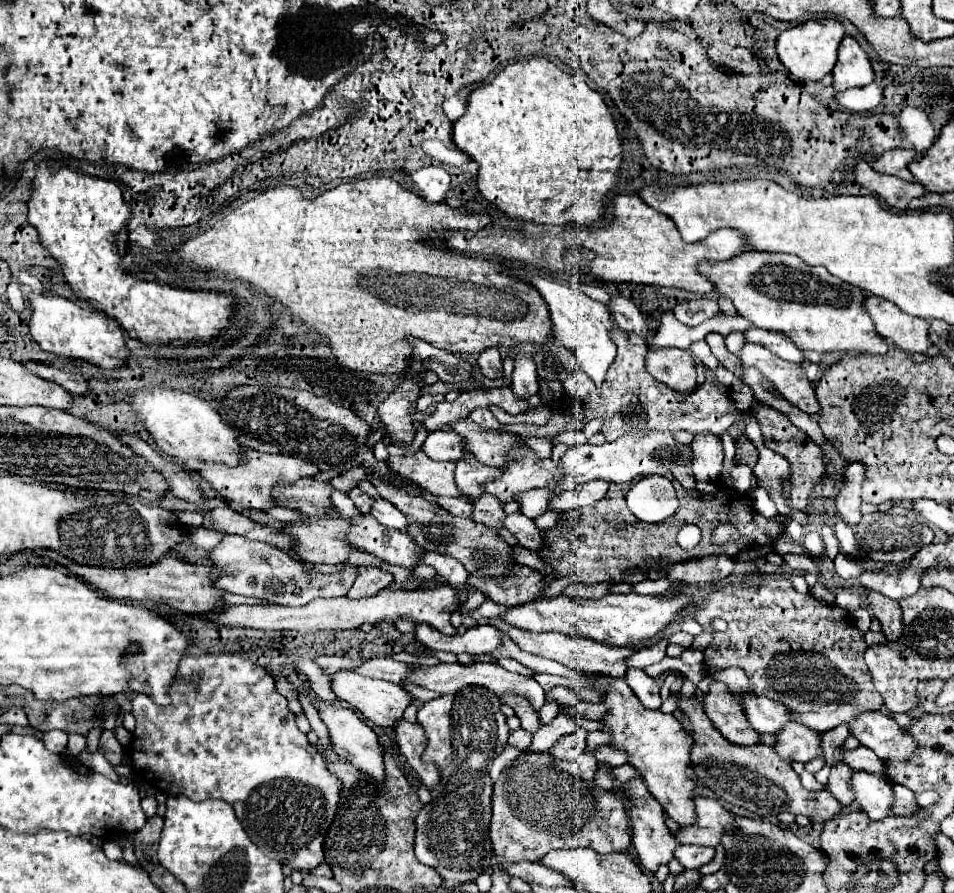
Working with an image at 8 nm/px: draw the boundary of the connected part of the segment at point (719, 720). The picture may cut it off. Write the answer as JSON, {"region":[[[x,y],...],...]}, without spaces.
{"region":[[[722,682],[710,686],[710,694],[704,700],[704,712],[728,742],[736,746],[762,744],[760,734],[750,726],[750,722],[746,722],[746,712],[738,702],[734,702],[734,698],[730,698],[730,690],[726,690]]]}

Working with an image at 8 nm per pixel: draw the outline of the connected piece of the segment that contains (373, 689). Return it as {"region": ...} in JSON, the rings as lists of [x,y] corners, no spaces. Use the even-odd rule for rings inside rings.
{"region":[[[338,670],[332,676],[332,690],[342,702],[348,702],[354,710],[362,712],[368,720],[372,720],[376,726],[382,728],[394,728],[394,724],[402,718],[404,710],[412,704],[412,696],[398,684],[384,682],[384,680],[374,680],[374,678],[364,678],[356,672],[350,670]]]}

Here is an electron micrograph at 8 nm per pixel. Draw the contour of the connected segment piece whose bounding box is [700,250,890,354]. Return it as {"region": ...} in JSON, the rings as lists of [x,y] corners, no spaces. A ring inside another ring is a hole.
{"region":[[[750,250],[726,262],[704,262],[700,270],[716,284],[720,294],[734,302],[740,316],[752,320],[758,328],[788,334],[802,350],[886,354],[890,348],[864,306],[864,290],[840,282],[822,266],[806,266],[798,256]]]}

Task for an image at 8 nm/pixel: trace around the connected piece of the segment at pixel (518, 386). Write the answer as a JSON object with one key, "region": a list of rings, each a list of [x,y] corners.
{"region":[[[530,354],[516,356],[514,362],[516,362],[516,368],[512,374],[512,392],[514,392],[516,400],[528,400],[530,396],[538,394],[536,366],[534,366]]]}

